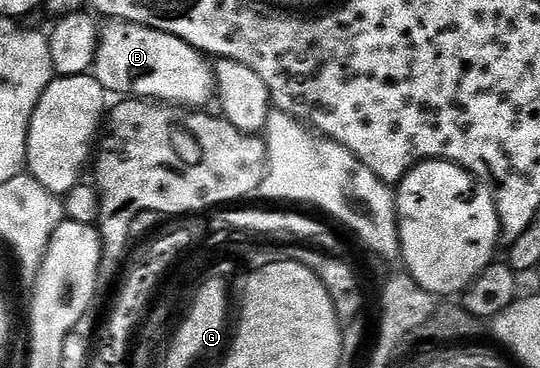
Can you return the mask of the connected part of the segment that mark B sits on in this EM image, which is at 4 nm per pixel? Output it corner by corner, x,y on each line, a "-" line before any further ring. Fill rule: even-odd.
108,20
100,26
92,70
109,95
120,94
116,96
175,104
181,108
204,108
216,94
214,66
205,55
178,36
133,22

